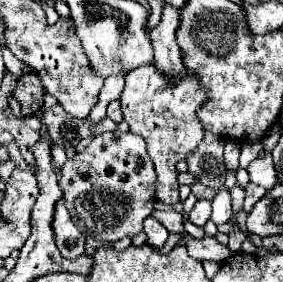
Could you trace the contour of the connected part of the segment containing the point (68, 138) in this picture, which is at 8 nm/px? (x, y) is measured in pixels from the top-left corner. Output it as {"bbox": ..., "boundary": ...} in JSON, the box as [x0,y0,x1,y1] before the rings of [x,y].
{"bbox":[42,105,116,149],"boundary":[[[60,105],[46,107],[42,111],[42,121],[44,121],[52,141],[62,145],[64,149],[76,147],[78,141],[88,137],[88,135],[100,135],[104,131],[116,131],[116,123],[108,117],[102,123],[98,123],[96,127],[90,127],[86,121],[80,121],[80,119],[72,117],[70,113],[66,113]]]}

